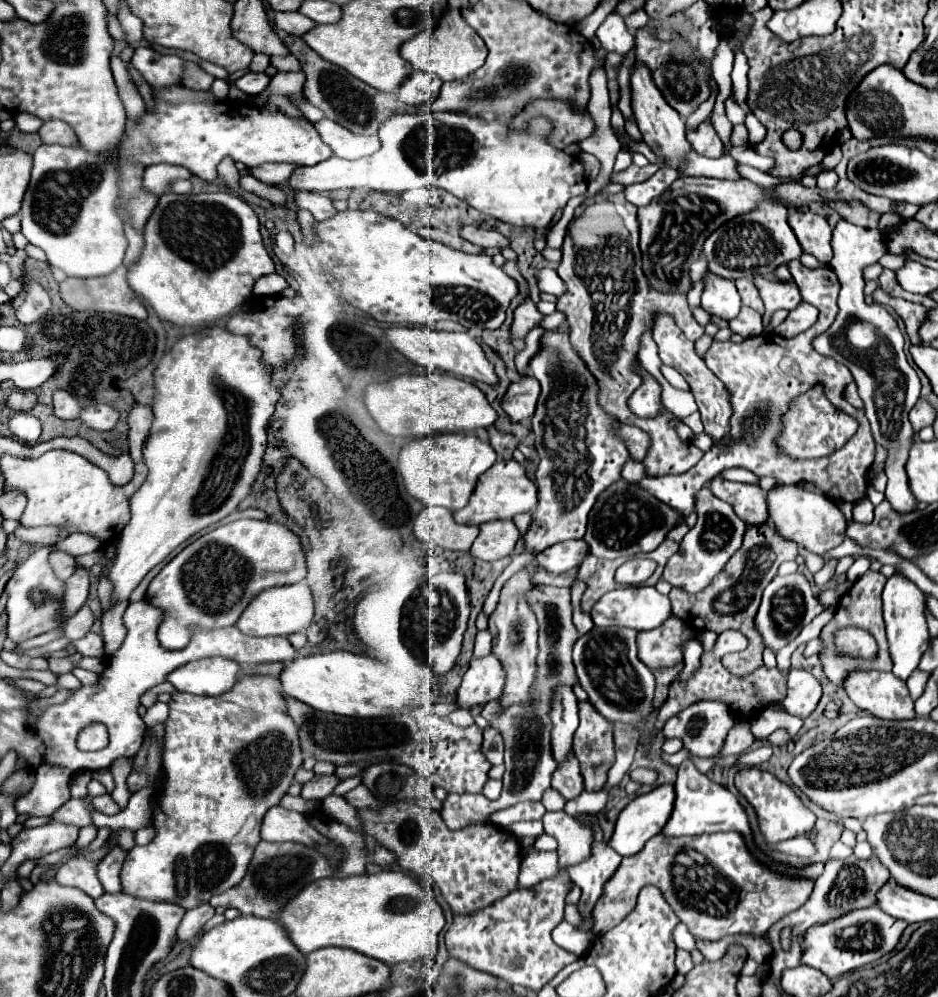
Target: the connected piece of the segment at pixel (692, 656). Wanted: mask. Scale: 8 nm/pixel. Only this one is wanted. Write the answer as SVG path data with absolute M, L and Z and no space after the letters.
M691 638L685 646L683 646L683 656L685 656L685 666L681 670L679 680L687 680L691 678L691 674L695 674L695 670L699 670L699 660L701 660L701 642L697 638Z

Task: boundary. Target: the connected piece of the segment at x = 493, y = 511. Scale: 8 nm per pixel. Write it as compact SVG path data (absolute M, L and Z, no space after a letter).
M503 460L493 464L485 474L479 476L471 502L465 508L453 512L453 516L459 524L481 526L483 522L491 520L511 520L517 514L531 512L535 506L537 506L537 486L527 478L525 468L515 460Z

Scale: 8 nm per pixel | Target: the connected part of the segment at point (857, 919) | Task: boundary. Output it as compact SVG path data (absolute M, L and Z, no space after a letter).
M877 906L865 908L865 910L853 910L837 920L831 920L807 930L807 934L801 940L801 948L803 948L801 962L821 970L825 976L833 980L841 974L867 966L883 958L885 954L893 952L905 928L907 928L907 922L885 914Z

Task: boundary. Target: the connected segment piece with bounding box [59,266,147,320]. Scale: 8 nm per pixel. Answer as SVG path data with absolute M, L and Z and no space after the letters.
M119 266L117 270L113 270L107 276L99 276L99 278L67 278L65 282L61 282L61 298L65 300L65 304L69 304L75 310L93 310L93 312L113 312L113 314L123 314L123 316L131 316L137 320L147 320L147 310L141 302L141 298L137 298L137 294L129 288L127 280L127 268Z

